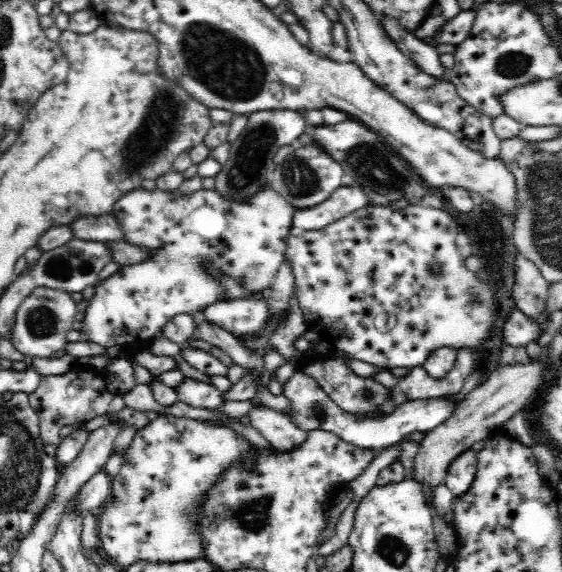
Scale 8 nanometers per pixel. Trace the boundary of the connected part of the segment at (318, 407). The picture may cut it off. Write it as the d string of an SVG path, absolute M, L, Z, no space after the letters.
M299 370L283 384L282 395L285 395L290 402L290 415L287 417L291 418L291 421L299 428L308 432L322 429L337 434L347 443L375 451L399 442L409 433L431 431L437 425L441 425L443 421L447 421L456 411L456 405L452 403L454 395L447 395L447 397L439 397L439 399L409 400L392 415L383 418L363 418L341 410L313 377L309 377Z

